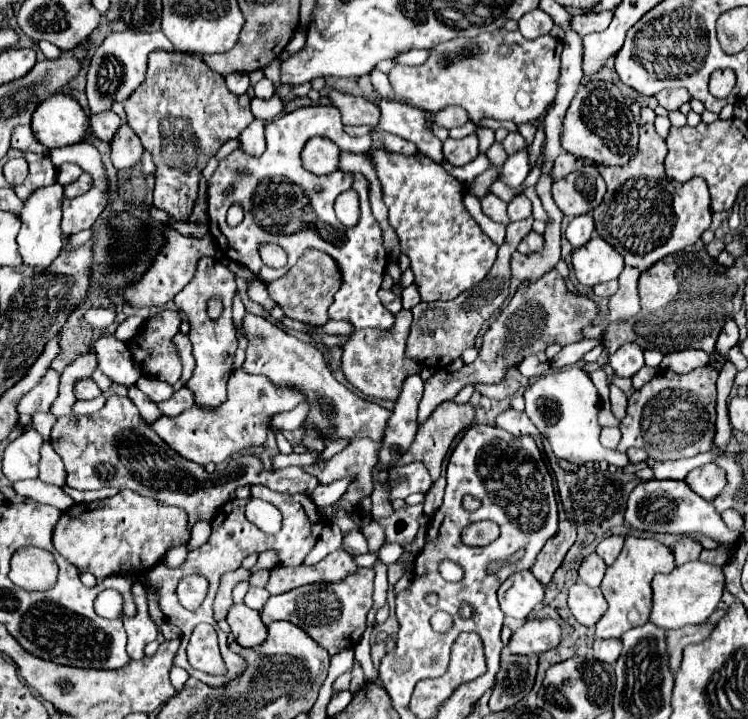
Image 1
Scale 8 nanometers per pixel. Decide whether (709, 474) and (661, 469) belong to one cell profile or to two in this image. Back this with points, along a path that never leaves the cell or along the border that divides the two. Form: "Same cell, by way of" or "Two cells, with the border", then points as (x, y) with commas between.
Two cells, with the border (685, 480), (687, 478), (687, 475), (691, 471), (693, 471), (693, 469), (696, 469), (697, 467), (706, 465), (707, 463), (714, 461)

